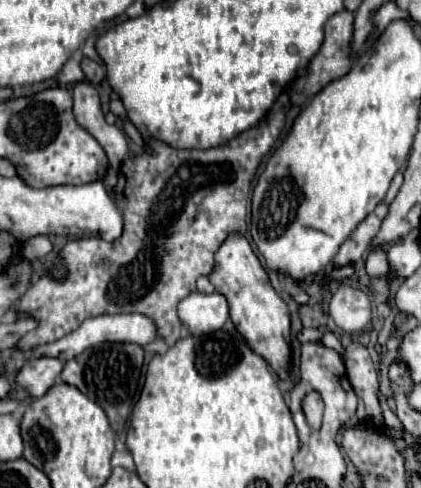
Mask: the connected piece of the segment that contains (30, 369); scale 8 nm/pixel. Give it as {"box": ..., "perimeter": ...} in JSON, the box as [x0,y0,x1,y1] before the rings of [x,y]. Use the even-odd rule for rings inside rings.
{"box":[17,357,65,397],"perimeter":[[[51,357],[31,359],[17,373],[17,383],[23,389],[27,389],[31,397],[43,397],[57,383],[63,367],[65,361],[61,359],[51,359]]]}

